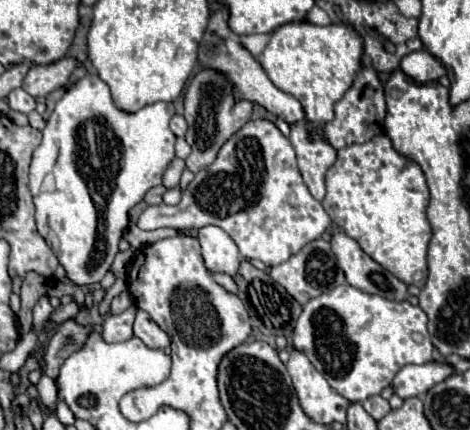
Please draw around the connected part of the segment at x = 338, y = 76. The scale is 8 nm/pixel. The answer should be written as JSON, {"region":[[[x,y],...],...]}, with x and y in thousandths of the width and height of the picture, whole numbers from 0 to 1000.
{"region":[[[619,51],[577,74],[577,93],[568,112],[547,130],[547,140],[594,209],[628,223],[645,242],[657,279],[696,288],[709,279],[713,237],[743,209],[751,177],[768,158],[768,126],[772,88],[764,88],[747,60],[670,60],[657,51]]]}

